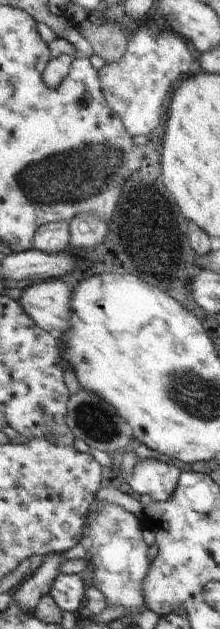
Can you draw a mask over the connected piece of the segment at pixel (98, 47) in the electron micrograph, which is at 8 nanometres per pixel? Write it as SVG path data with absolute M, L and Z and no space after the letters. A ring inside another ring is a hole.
M83 20L77 24L77 32L89 42L93 52L105 60L105 64L117 62L127 46L127 34L123 32L123 26L105 22L101 26L95 26L89 20Z

